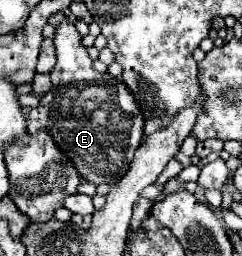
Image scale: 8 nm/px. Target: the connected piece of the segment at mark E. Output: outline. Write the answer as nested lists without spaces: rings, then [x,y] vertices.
[[[65,20],[55,26],[53,46],[57,64],[49,74],[51,90],[41,98],[37,108],[27,108],[27,132],[37,134],[39,128],[51,130],[55,144],[75,162],[79,174],[89,182],[117,182],[127,172],[133,152],[141,144],[145,120],[139,114],[139,106],[135,106],[135,98],[131,98],[123,82],[111,78],[107,72],[99,74],[93,70],[75,24]]]

